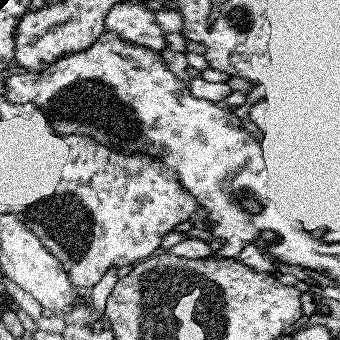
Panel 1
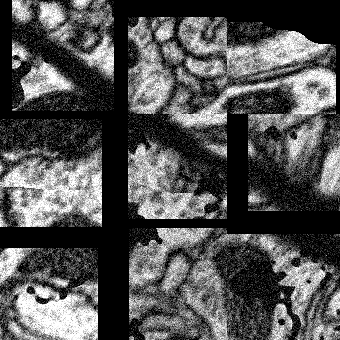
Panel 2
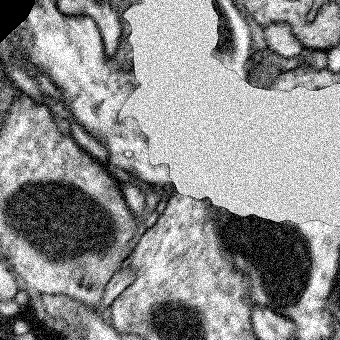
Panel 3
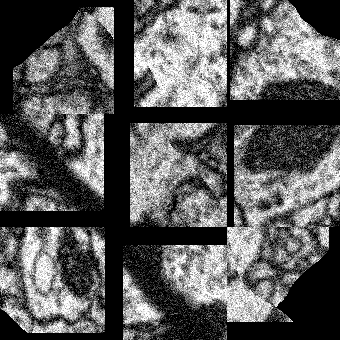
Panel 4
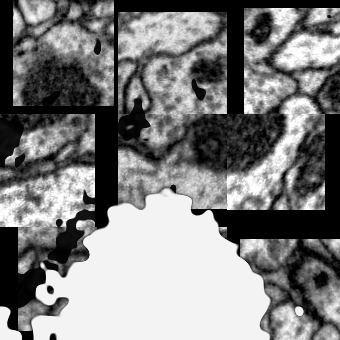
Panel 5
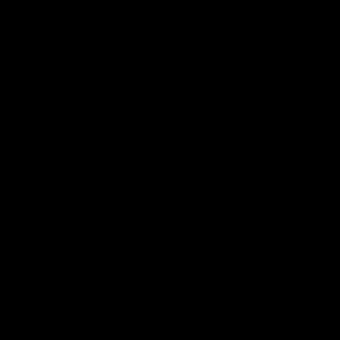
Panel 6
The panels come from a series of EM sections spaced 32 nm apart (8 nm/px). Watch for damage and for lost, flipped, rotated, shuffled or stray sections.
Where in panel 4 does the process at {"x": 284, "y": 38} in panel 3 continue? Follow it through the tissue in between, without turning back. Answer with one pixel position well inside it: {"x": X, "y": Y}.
{"x": 41, "y": 64}

